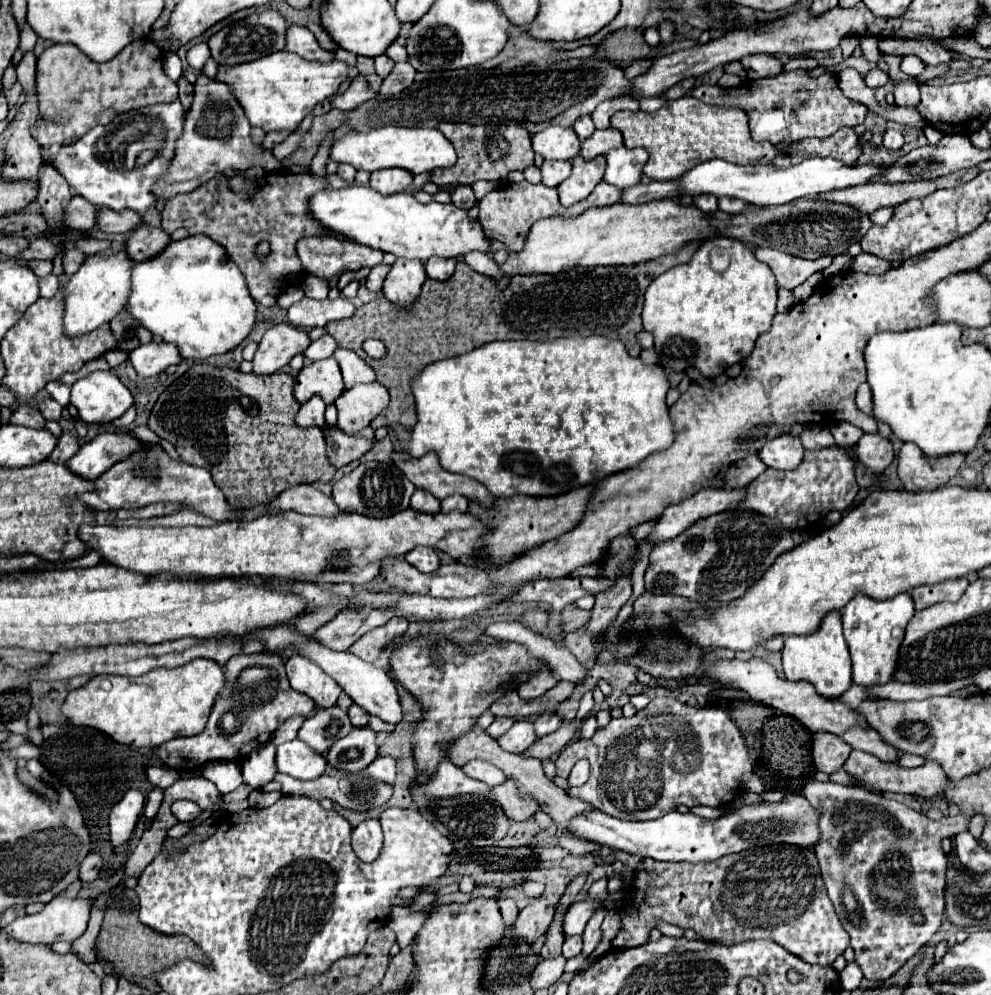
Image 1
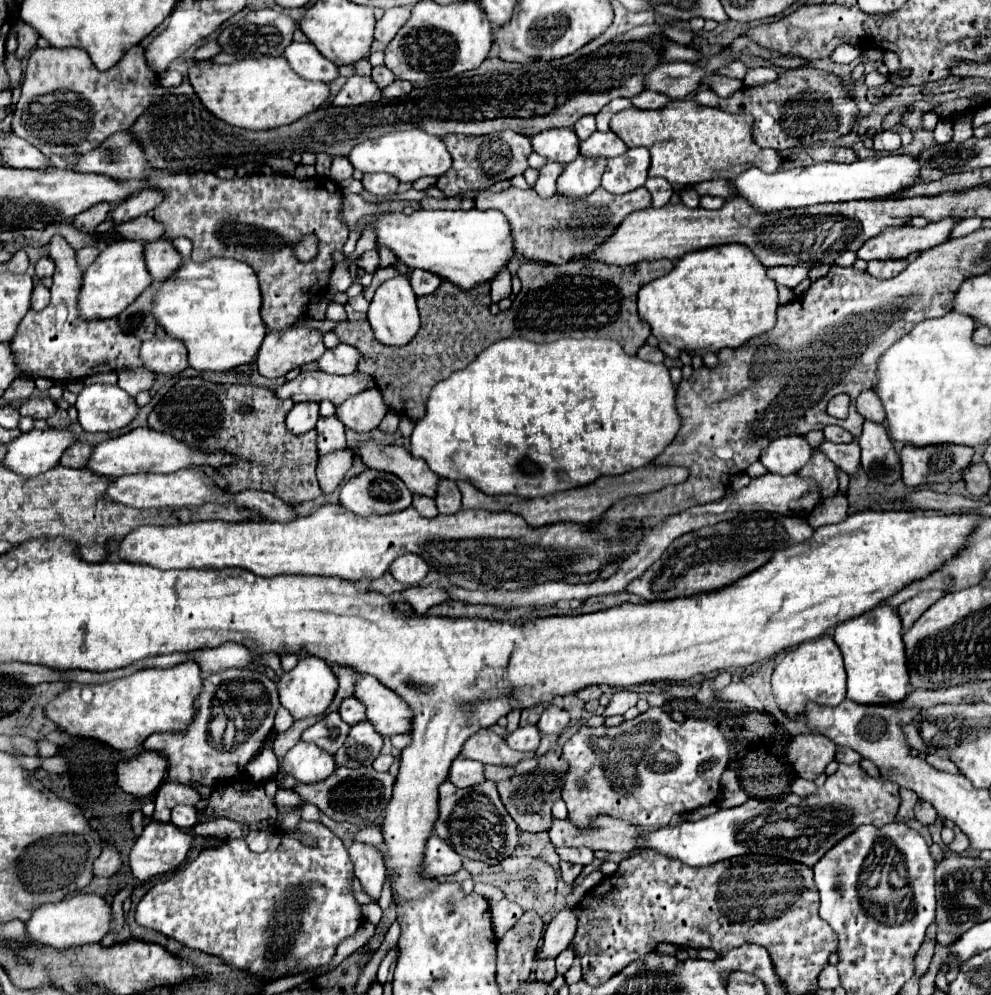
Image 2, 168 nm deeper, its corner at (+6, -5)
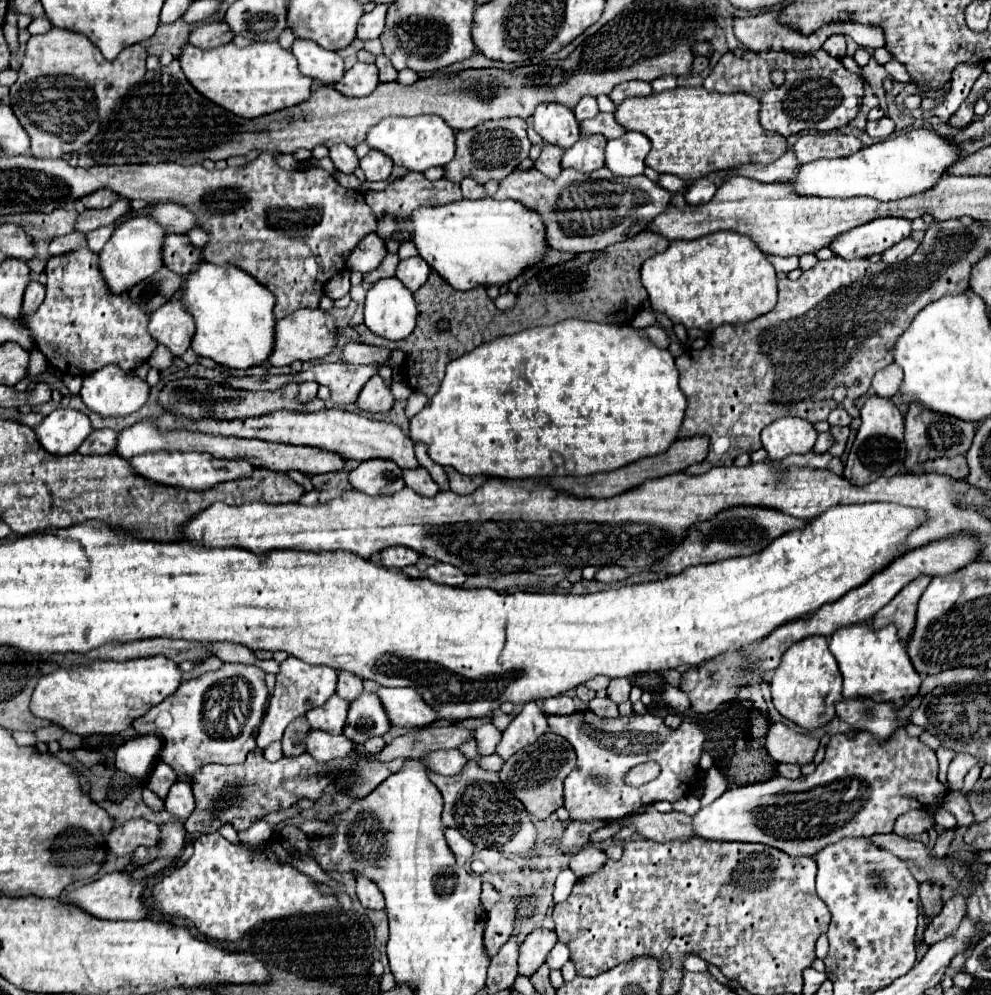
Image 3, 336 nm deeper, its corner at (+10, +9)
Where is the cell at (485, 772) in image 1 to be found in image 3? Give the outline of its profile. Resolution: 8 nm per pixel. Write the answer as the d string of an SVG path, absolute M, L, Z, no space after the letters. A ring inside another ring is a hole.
M436 750L424 758L428 758L428 770L442 776L454 776L466 764L466 756L460 750Z

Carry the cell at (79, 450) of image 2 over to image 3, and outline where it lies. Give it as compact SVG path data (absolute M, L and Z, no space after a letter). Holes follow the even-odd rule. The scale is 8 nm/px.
M94 430L88 440L80 446L80 454L108 454L108 452L114 452L116 450L116 438L118 438L118 432L114 430Z

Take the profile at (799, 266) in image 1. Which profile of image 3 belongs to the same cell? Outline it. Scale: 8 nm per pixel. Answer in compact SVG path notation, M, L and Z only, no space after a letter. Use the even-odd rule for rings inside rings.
M768 256L768 260L776 268L776 272L788 274L788 272L792 272L792 270L798 268L798 258L796 256L786 256L786 258L782 258L782 256Z

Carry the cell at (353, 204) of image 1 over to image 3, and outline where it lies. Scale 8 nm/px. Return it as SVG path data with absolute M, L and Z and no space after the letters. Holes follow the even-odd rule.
M458 200L446 206L418 208L412 224L416 226L412 240L420 256L456 290L504 286L526 268L540 264L550 248L540 214L516 200Z

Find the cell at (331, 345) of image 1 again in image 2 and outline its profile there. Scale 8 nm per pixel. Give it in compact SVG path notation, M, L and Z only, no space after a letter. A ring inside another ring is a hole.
M338 344L336 348L326 348L324 356L320 356L318 360L318 366L320 370L332 374L354 374L358 360L360 354L356 348L348 344Z

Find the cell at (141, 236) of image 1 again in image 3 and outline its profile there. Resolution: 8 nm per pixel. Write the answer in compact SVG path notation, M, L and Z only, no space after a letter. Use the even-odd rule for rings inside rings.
M168 234L164 240L164 266L180 276L190 274L202 262L202 250L192 246L184 234Z

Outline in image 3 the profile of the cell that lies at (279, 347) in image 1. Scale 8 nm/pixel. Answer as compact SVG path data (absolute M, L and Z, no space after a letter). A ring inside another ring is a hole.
M300 308L294 314L282 318L276 322L276 344L274 352L270 356L272 366L290 366L292 362L308 362L308 360L320 360L328 356L338 346L338 322L332 314L320 310L320 308Z

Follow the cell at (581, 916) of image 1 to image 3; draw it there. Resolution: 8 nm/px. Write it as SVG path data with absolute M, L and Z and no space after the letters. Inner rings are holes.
M538 928L520 946L520 956L518 956L518 974L530 978L542 964L546 954L552 950L552 946L558 942L556 932Z

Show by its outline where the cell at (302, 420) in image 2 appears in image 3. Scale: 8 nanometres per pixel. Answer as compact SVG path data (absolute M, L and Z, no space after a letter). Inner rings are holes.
M302 382L300 384L300 402L308 402L308 400L316 398L316 392L318 392L316 382Z

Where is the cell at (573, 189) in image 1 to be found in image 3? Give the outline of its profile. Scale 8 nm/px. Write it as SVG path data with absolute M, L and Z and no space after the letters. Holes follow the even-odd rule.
M600 134L580 138L572 148L564 152L562 168L576 168L580 172L592 172L604 166L606 138Z

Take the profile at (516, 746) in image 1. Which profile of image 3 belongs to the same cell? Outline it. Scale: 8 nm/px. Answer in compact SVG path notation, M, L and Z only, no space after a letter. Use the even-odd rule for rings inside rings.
M536 702L524 704L524 708L514 716L510 726L502 732L502 740L496 746L496 754L502 760L508 760L520 748L534 744L544 732L548 732L546 714Z

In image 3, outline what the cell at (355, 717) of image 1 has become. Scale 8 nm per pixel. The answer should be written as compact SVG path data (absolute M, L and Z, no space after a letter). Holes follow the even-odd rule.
M338 672L338 688L336 694L348 702L356 700L362 692L362 678L350 672Z

